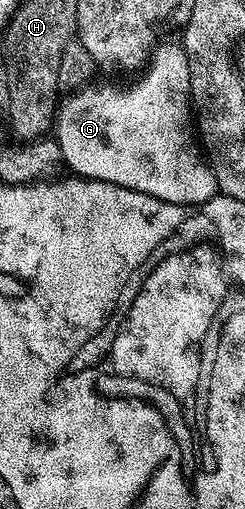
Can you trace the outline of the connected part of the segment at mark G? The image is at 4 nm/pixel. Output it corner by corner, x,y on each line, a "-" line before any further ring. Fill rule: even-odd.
163,39
155,47
139,80
127,88
118,84
87,83
71,91
57,105
53,117
52,139
58,146
61,163
71,168
75,177
83,180
112,182
133,192
160,198
169,204
206,206
218,192
218,183
209,163
196,147
196,136
192,131
192,101
190,99
190,71
188,58
181,43

